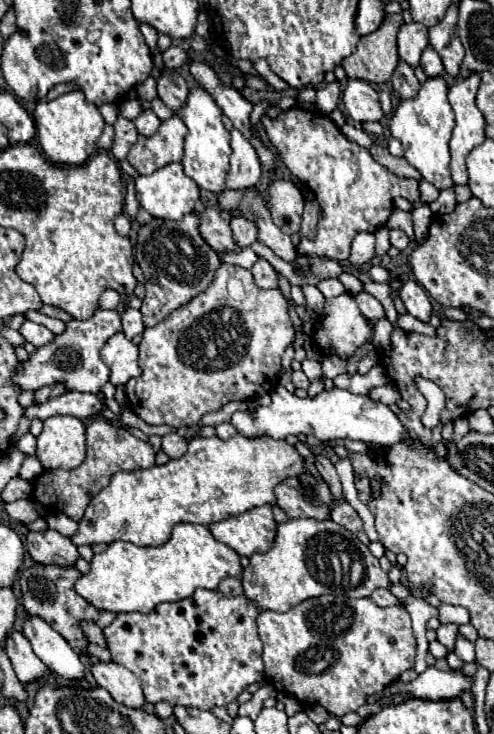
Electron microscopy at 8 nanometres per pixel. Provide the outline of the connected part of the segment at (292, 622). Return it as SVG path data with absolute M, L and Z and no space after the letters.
M324 595L302 601L284 613L264 611L258 617L258 633L264 643L264 675L270 685L278 693L296 697L304 705L320 705L336 717L356 711L370 695L378 695L392 681L398 681L404 671L414 667L416 657L416 637L408 611L402 605L382 609L368 597L350 599Z

